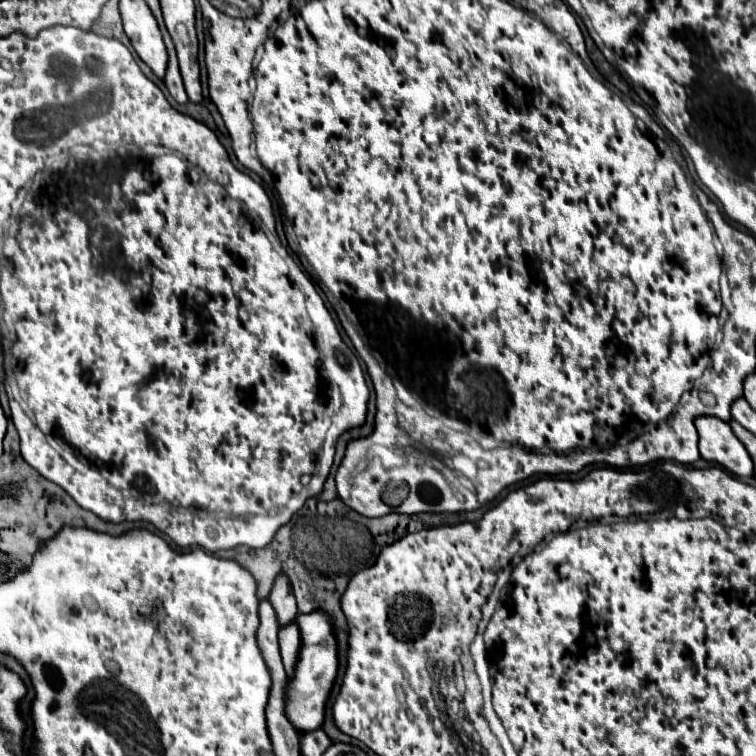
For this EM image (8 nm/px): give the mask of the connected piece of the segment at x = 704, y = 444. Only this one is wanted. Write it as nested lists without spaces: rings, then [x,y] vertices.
[[[700,416],[696,420],[696,430],[700,436],[700,456],[704,460],[716,462],[736,476],[752,476],[752,460],[728,422],[716,416]]]

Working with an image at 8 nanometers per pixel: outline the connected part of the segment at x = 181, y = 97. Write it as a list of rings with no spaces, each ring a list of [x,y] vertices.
[[[166,38],[166,42],[168,42],[168,68],[166,68],[164,84],[166,84],[168,92],[170,92],[170,96],[172,96],[178,104],[186,104],[186,102],[188,102],[188,96],[186,96],[184,82],[182,82],[182,76],[180,76],[180,70],[178,70],[176,50],[174,50],[174,46],[170,44],[170,38]]]

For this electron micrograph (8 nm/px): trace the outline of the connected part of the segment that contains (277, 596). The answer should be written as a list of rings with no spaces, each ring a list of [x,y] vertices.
[[[286,576],[276,578],[268,600],[270,600],[270,604],[276,612],[280,628],[288,626],[288,622],[294,622],[294,618],[298,614],[298,608],[296,608],[296,600],[294,600],[294,594],[292,594],[292,588],[290,588]]]

